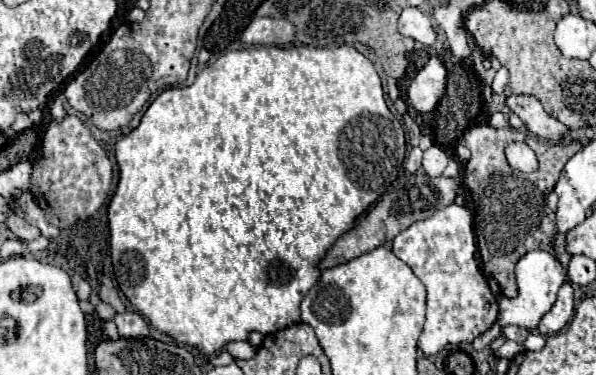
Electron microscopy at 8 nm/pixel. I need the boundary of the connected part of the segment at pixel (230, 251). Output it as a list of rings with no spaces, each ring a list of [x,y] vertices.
[[[298,38],[296,42],[288,47],[279,46],[250,46],[242,50],[230,50],[223,52],[217,56],[213,54],[207,66],[196,76],[196,82],[192,86],[182,86],[182,88],[168,88],[164,90],[144,112],[138,128],[134,128],[128,136],[124,136],[122,140],[116,142],[116,162],[118,162],[118,186],[116,192],[108,204],[108,226],[110,226],[110,256],[112,256],[112,266],[114,266],[114,274],[118,280],[120,290],[124,292],[124,296],[132,302],[132,306],[150,320],[150,326],[156,328],[162,334],[172,336],[176,342],[188,344],[198,348],[202,354],[214,354],[218,350],[222,350],[222,346],[226,346],[232,340],[248,340],[248,336],[252,332],[262,332],[262,334],[272,334],[276,330],[282,330],[284,326],[296,324],[300,320],[300,302],[306,296],[306,292],[318,282],[320,278],[320,270],[318,270],[318,260],[326,254],[326,250],[336,242],[336,238],[344,232],[348,232],[354,226],[356,216],[360,216],[388,186],[390,186],[390,172],[392,172],[392,180],[396,180],[398,170],[404,162],[404,152],[406,152],[406,140],[404,140],[404,130],[400,126],[400,122],[394,118],[394,130],[392,130],[392,112],[386,106],[384,100],[384,92],[382,92],[382,81],[376,72],[375,65],[366,57],[362,56],[356,48],[352,48],[351,44],[340,44],[340,46],[308,46],[302,44]]]

